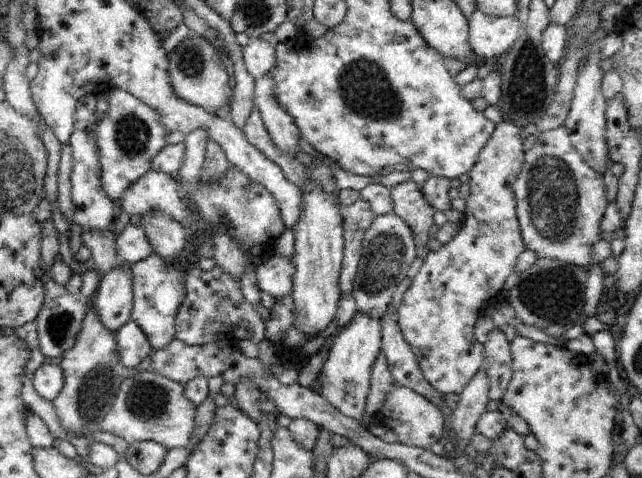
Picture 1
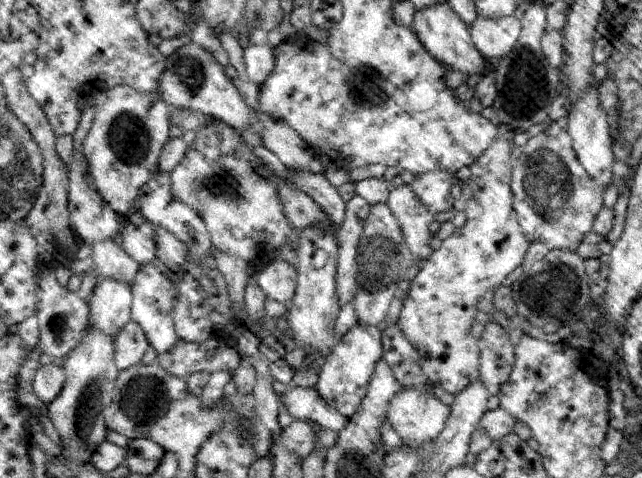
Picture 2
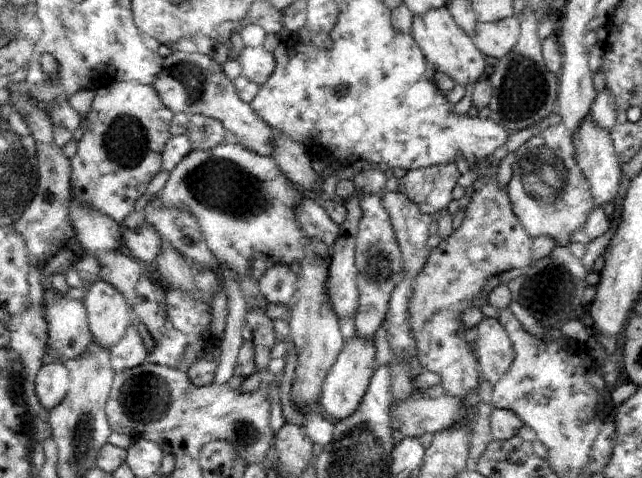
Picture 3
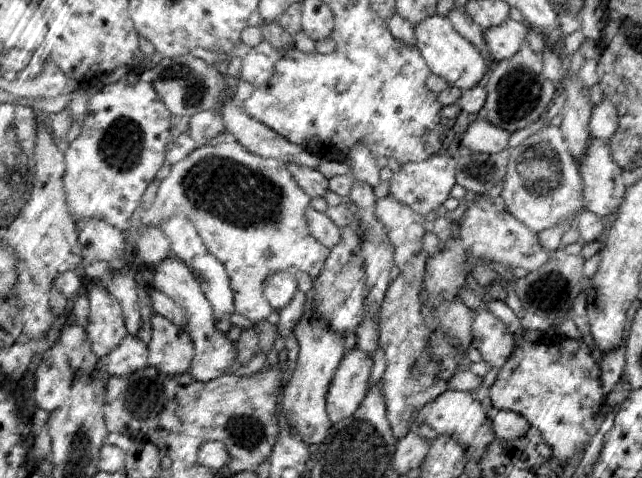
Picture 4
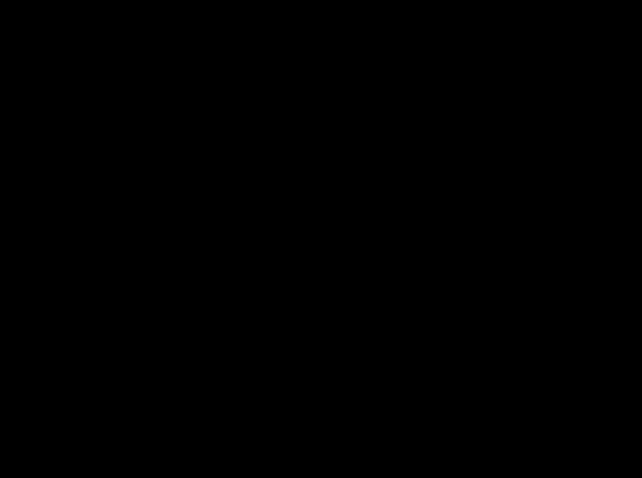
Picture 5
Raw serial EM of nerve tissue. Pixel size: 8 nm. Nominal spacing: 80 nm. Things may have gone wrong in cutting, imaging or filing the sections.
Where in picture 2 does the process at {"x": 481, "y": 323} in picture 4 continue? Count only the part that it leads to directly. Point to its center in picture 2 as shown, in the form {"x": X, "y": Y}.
{"x": 498, "y": 354}

